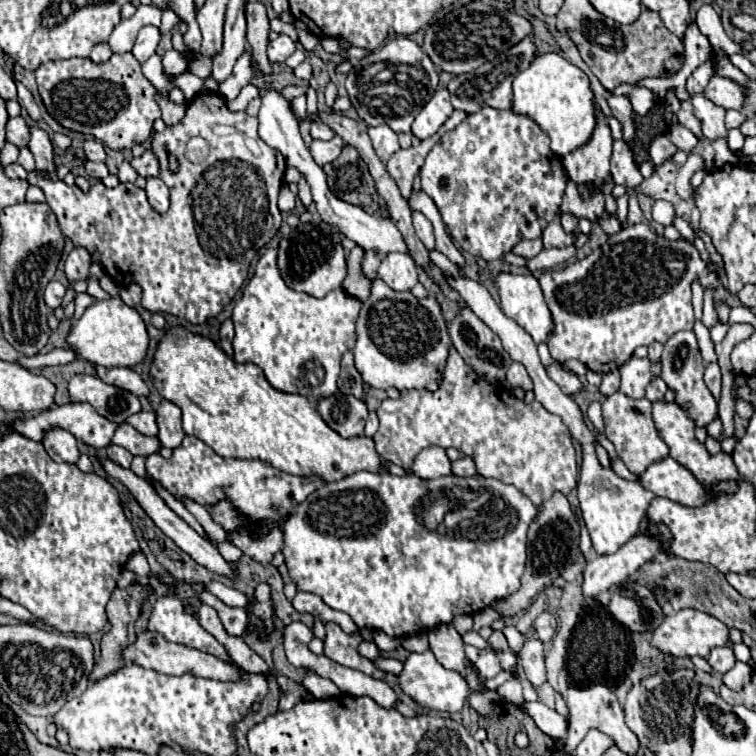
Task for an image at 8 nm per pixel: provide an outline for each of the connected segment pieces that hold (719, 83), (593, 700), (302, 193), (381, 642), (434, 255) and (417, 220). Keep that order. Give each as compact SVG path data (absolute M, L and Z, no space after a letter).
M713 76L703 94L725 110L741 112L745 108L745 88L723 76Z
M591 684L591 686L569 686L569 694L567 694L567 706L569 706L569 714L571 714L571 726L569 726L569 738L567 738L567 750L573 752L577 748L577 744L583 740L583 736L587 734L587 730L597 728L603 734L611 736L615 740L615 744L627 752L627 754L637 754L639 742L637 736L625 726L623 722L623 710L619 706L619 700L613 692L611 686L605 684Z
M301 174L301 178L298 182L298 198L301 198L301 202L309 208L309 204L313 202L313 198L311 198L311 188L309 188L309 184L307 184L307 180L305 179L305 174Z
M375 632L373 640L375 640L377 648L379 648L379 650L383 650L383 652L385 652L385 650L395 650L395 648L399 646L399 640L397 640L397 638L387 636L385 632Z
M436 249L429 251L429 257L433 263L435 263L445 274L458 278L460 276L459 269L456 265L450 262L450 260L437 251Z
M413 212L413 226L415 226L415 232L417 232L419 240L425 244L425 248L433 248L435 246L433 226L421 212Z

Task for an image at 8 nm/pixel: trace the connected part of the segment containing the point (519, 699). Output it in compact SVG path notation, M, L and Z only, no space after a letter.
M513 674L513 680L509 680L509 682L505 682L503 686L499 686L497 688L497 694L501 696L501 700L505 700L505 702L511 702L511 704L515 704L515 706L523 706L523 692L521 692L521 682L519 680L515 680L517 678L517 674Z

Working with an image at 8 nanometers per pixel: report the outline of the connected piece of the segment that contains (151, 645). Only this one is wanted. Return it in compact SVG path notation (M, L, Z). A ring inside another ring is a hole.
M139 632L137 640L121 652L121 658L129 660L129 662L135 662L135 664L139 664L143 668L151 668L151 670L157 670L157 672L163 672L163 674L173 674L173 676L181 676L185 672L191 672L195 676L211 678L211 680L237 680L239 678L237 666L227 664L227 662L223 662L223 660L219 660L219 658L215 658L211 654L167 642L157 632Z

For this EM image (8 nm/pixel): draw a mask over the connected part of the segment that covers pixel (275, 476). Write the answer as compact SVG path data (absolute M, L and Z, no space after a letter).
M185 436L181 446L173 450L173 456L165 460L161 454L147 456L147 474L151 474L159 484L163 484L171 494L189 496L203 506L211 506L219 498L227 496L235 508L239 508L251 520L277 520L293 510L293 502L303 502L311 492L319 490L325 482L315 476L293 476L263 460L235 460L215 454L203 440L195 436Z

